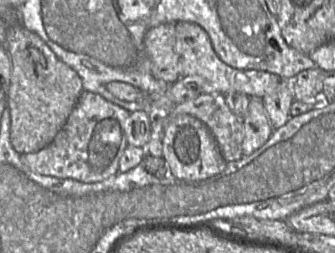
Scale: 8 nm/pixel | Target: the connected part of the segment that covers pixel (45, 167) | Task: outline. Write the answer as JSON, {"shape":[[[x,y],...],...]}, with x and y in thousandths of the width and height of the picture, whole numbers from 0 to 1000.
{"shape":[[[251,356],[161,553],[113,601],[63,609],[63,632],[119,692],[248,723],[307,715],[355,680],[358,625],[382,577],[376,474],[385,455],[382,435],[296,372]]]}

